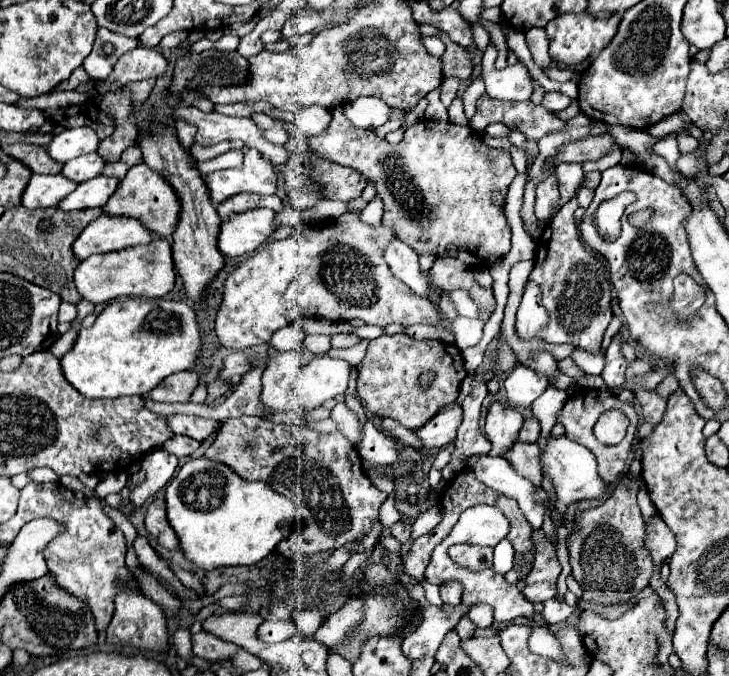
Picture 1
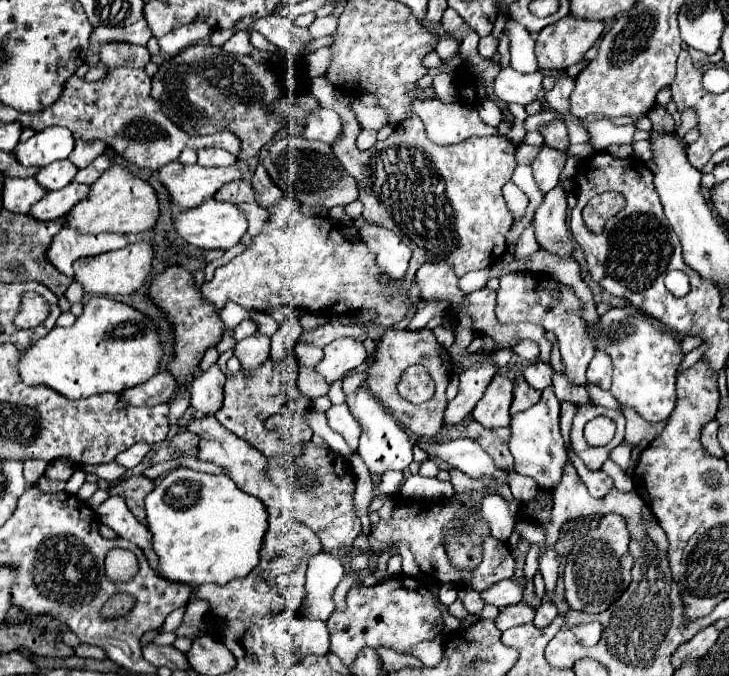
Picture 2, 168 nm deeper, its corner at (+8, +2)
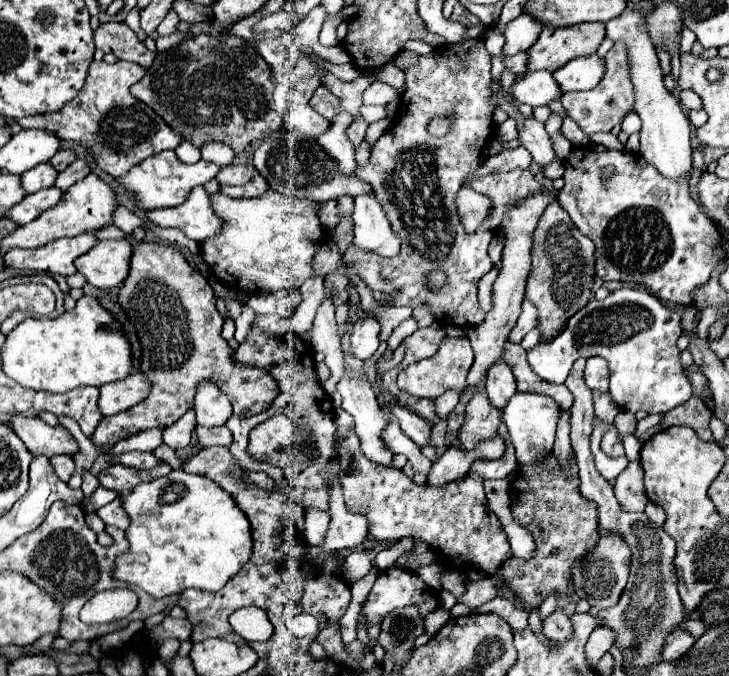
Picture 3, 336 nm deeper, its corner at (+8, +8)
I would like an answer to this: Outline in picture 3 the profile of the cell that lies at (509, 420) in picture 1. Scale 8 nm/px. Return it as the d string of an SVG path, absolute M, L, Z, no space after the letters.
M500 358L486 374L486 392L494 408L502 410L508 398L516 392L516 380L510 366Z

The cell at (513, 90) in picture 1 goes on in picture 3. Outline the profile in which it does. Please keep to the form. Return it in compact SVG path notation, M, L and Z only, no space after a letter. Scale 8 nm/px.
M538 70L526 74L522 80L516 80L512 84L512 94L518 102L530 104L530 106L548 106L548 102L560 100L562 90L558 82L554 80L552 72Z

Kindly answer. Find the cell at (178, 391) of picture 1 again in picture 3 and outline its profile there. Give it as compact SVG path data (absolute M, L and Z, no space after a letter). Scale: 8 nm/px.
M130 374L120 382L100 386L100 412L104 416L118 414L142 402L150 392L150 382L144 374Z

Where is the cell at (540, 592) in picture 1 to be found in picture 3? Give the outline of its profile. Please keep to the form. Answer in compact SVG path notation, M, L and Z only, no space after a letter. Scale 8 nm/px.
M482 578L478 582L468 582L464 596L460 596L458 602L476 608L488 600L496 598L496 582L492 578Z

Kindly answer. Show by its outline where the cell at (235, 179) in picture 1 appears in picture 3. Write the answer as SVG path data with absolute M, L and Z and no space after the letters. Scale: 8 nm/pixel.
M166 150L166 152L154 154L152 158L146 158L144 162L128 170L128 174L120 176L116 182L128 192L136 208L142 208L142 210L172 208L172 206L180 206L188 198L194 186L206 184L208 180L212 180L218 174L218 170L220 170L218 164L206 162L206 160L200 160L196 164L182 164L172 150Z

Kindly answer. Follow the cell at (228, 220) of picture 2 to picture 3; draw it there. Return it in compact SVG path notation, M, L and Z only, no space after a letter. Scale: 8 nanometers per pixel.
M194 186L192 194L184 204L174 208L148 210L148 220L156 226L174 226L180 228L190 240L202 242L220 232L222 220L210 208L208 192L202 186Z

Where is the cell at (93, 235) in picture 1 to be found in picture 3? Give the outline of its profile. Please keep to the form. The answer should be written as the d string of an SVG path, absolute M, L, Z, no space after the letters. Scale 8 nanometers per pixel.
M80 234L72 238L58 238L42 248L24 250L24 248L12 248L4 262L10 268L16 270L34 270L34 272L50 272L50 274L62 274L70 276L74 270L74 260L82 254L86 254L96 244L96 238L92 234Z

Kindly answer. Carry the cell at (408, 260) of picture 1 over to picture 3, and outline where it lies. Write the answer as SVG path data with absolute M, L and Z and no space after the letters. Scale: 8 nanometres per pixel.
M374 194L356 196L354 202L354 244L380 256L396 256L400 238L390 230L390 222Z

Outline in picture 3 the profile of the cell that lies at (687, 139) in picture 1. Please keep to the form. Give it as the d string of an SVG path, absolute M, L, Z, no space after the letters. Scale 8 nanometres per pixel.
M690 90L680 92L680 104L684 106L684 110L700 110L702 108L702 100Z

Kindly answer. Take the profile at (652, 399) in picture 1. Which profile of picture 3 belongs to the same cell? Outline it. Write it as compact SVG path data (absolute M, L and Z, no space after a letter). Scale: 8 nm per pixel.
M626 284L604 300L590 300L568 320L562 334L528 352L528 364L542 380L562 384L578 358L602 356L608 360L612 374L609 394L620 408L634 414L638 410L650 414L668 412L692 396L692 386L682 372L676 346L680 334L680 314L676 310L664 306L652 292Z

